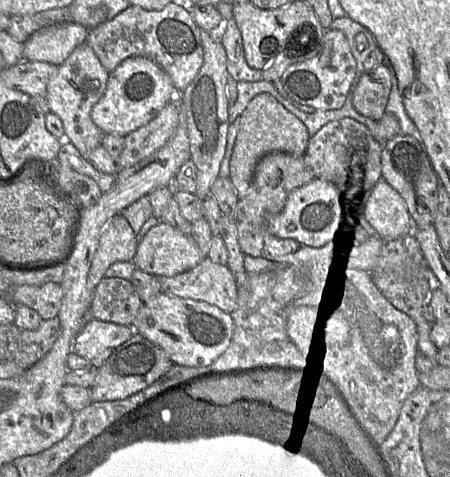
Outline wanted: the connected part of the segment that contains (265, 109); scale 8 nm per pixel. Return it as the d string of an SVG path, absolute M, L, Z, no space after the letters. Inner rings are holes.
M262 92L249 102L240 115L239 130L229 163L229 176L239 200L248 193L254 178L258 161L271 152L285 152L293 156L303 156L310 135L304 123L289 112L271 94Z

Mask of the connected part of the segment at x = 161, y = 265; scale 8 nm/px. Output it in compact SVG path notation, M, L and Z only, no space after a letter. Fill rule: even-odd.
M160 221L151 227L139 240L133 263L136 268L154 276L175 276L197 266L204 258L199 248L187 236L173 228L171 225Z

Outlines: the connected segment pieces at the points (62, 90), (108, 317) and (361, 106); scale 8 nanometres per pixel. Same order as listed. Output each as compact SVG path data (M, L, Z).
M82 43L58 66L47 83L50 112L61 119L66 137L87 160L88 155L101 145L105 135L93 123L90 113L105 92L108 75L92 48L87 43Z
M104 277L92 294L89 317L131 326L142 305L140 296L129 280Z
M387 63L361 72L353 96L355 110L373 120L381 120L386 114L391 88L391 67Z

